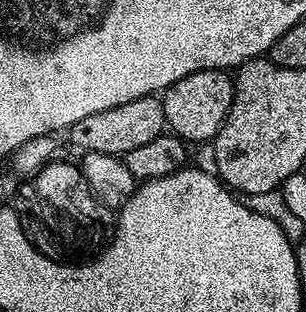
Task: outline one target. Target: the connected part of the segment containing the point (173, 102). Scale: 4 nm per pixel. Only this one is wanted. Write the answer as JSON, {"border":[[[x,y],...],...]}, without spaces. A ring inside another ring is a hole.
{"border":[[[204,69],[166,88],[161,100],[167,128],[190,145],[209,144],[213,141],[228,117],[234,100],[234,79],[228,76],[226,71]]]}

